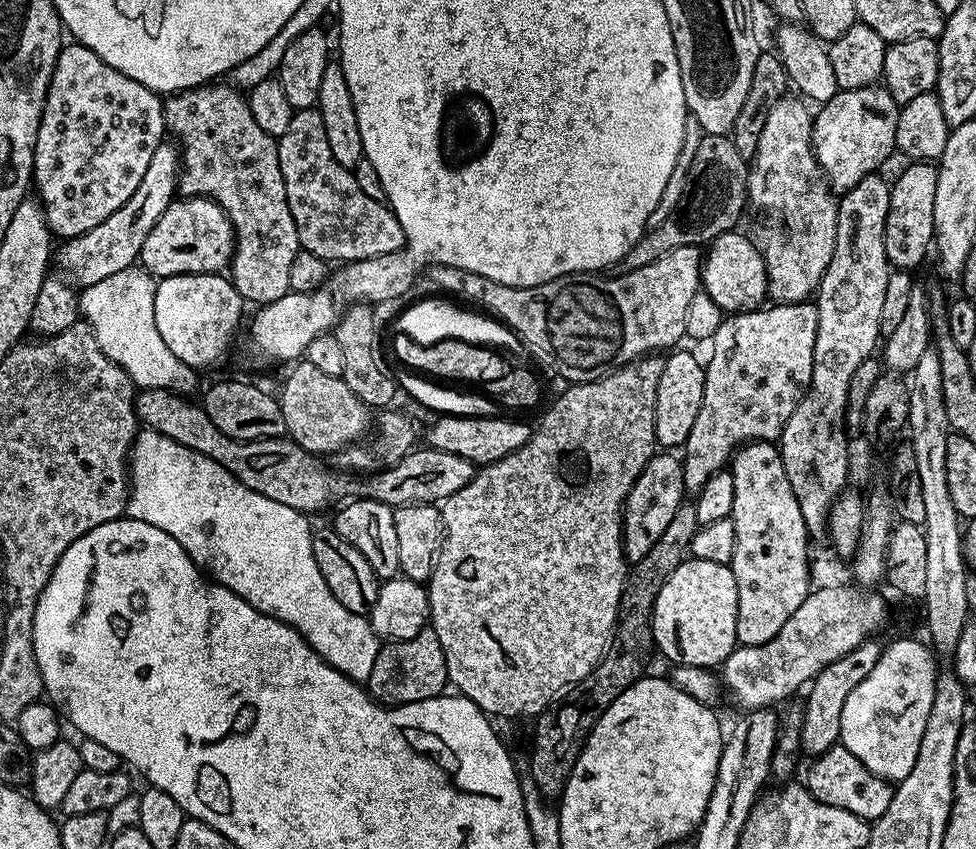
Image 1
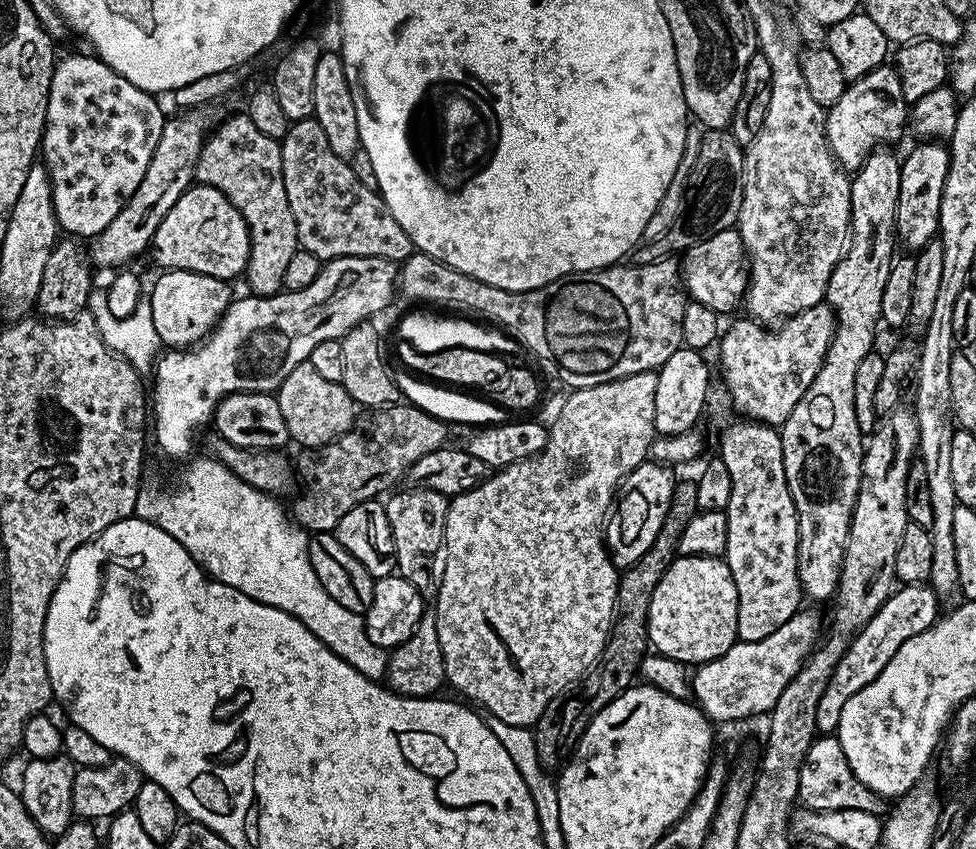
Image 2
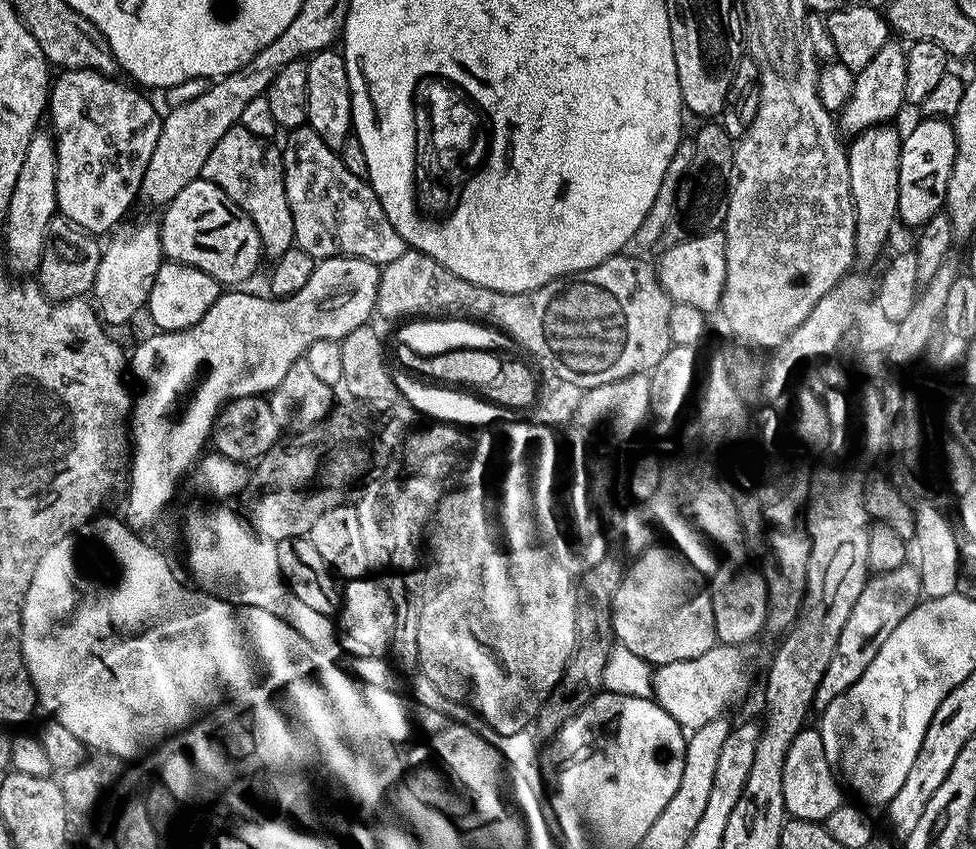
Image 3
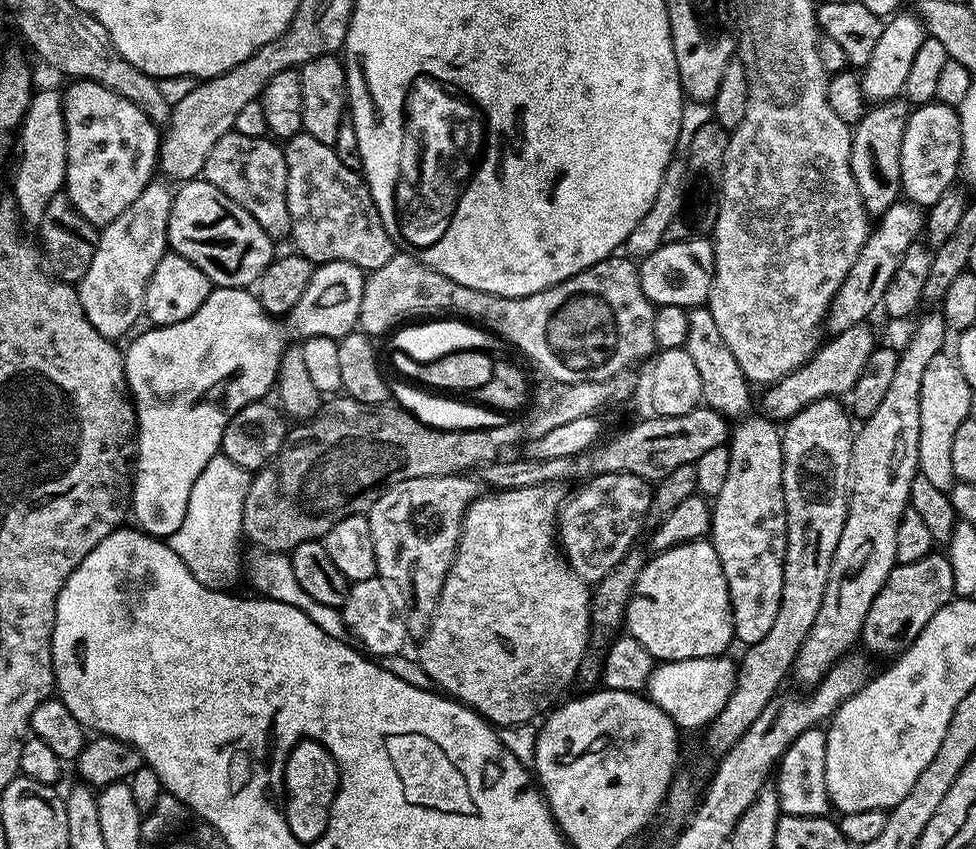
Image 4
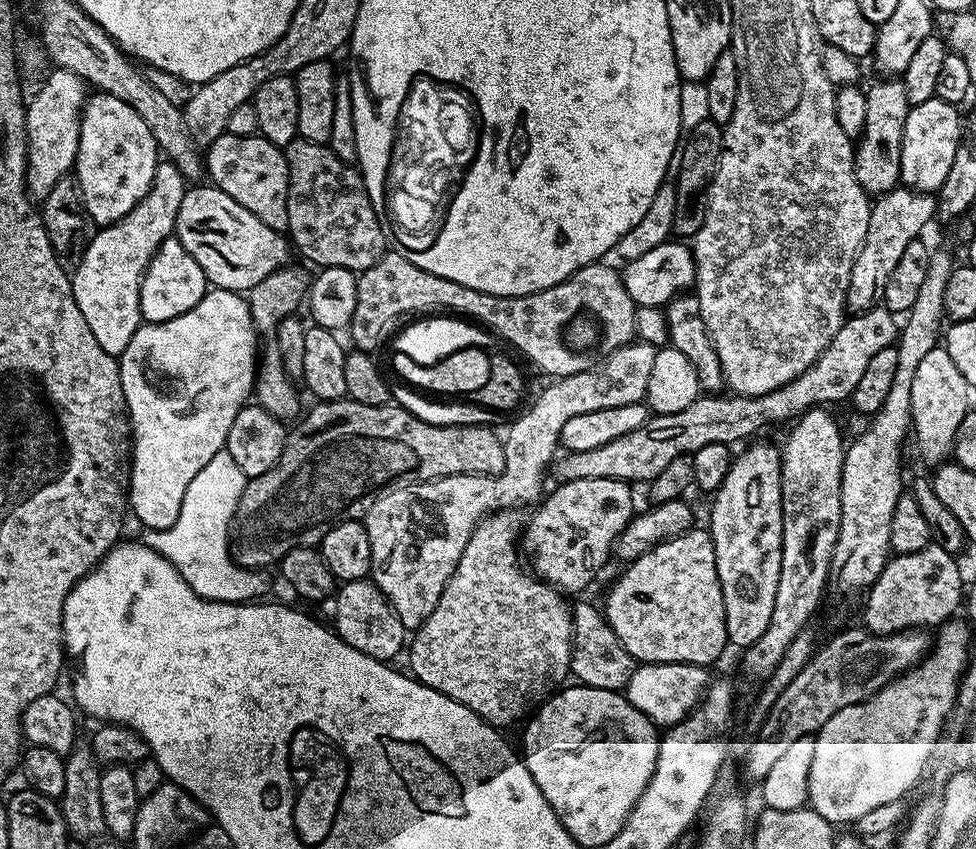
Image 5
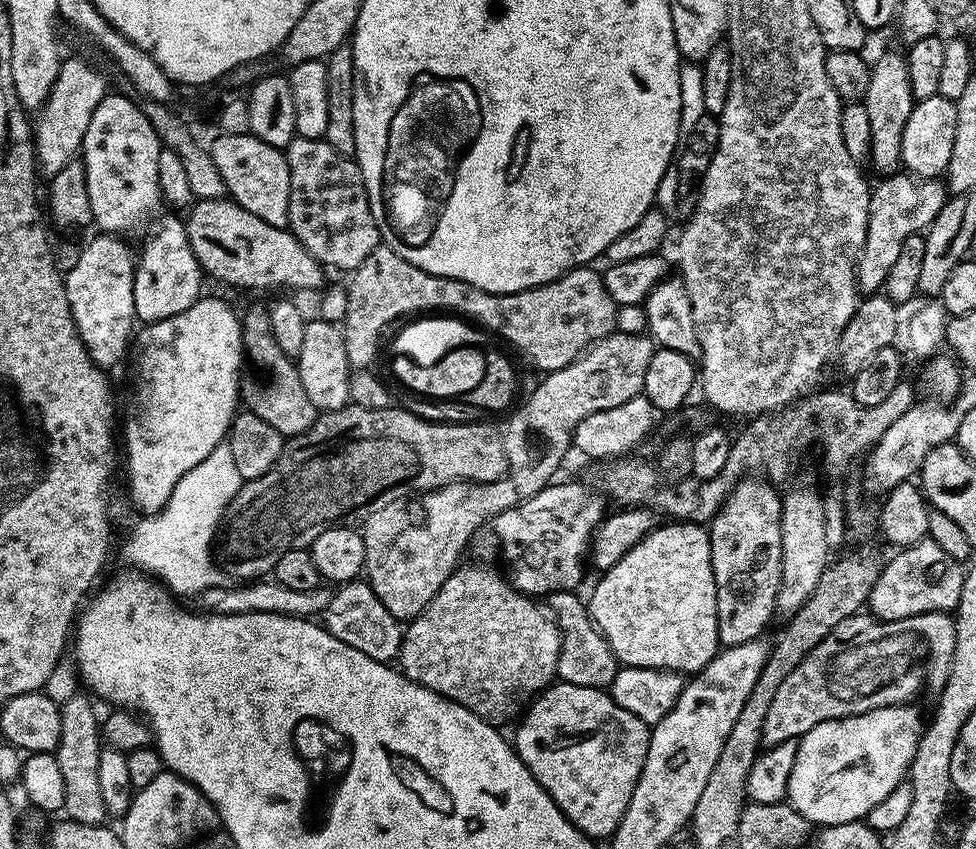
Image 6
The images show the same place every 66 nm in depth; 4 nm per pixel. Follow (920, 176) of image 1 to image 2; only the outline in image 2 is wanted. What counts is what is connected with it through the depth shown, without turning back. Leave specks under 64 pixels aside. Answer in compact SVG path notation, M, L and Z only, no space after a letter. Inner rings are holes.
M920 142L915 145L917 148L909 154L908 157L903 157L900 166L900 185L898 186L898 198L896 199L896 230L894 233L895 239L900 240L905 244L906 247L912 248L908 250L919 250L928 243L929 240L933 239L937 235L938 229L940 227L940 195L942 194L942 186L944 185L944 179L948 173L948 148L945 147L943 143L940 142Z

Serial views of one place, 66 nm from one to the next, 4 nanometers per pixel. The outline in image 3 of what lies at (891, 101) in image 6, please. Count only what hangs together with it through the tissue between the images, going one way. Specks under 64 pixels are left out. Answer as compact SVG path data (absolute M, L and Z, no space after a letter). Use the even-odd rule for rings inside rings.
M891 123L875 124L873 128L859 133L853 144L847 145L850 190L856 207L856 260L872 264L880 256L892 227L897 227L898 217L898 170L900 169L900 146L902 132L892 128Z

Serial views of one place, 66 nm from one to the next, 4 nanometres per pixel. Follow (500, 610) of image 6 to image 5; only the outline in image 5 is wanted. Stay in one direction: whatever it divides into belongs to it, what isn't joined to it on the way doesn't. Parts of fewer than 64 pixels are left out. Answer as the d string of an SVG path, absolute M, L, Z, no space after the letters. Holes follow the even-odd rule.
M501 510L485 516L476 525L474 534L470 534L470 538L466 542L466 550L462 550L462 558L458 558L458 566L454 570L450 582L446 582L446 590L442 590L442 598L438 598L438 606L434 606L434 614L430 614L430 618L426 618L423 628L415 629L413 636L416 637L413 640L411 637L406 648L408 664L412 667L410 672L415 679L446 694L451 700L456 700L462 706L466 706L474 715L482 717L485 722L493 726L512 724L515 720L523 721L525 718L531 717L532 713L567 681L564 679L569 679L572 671L572 610L569 601L564 601L567 599L552 585L545 584L535 575L529 574L527 571L524 573L520 569L518 537L522 532L522 524L521 521L519 524L516 520L508 520L508 516L507 511Z

